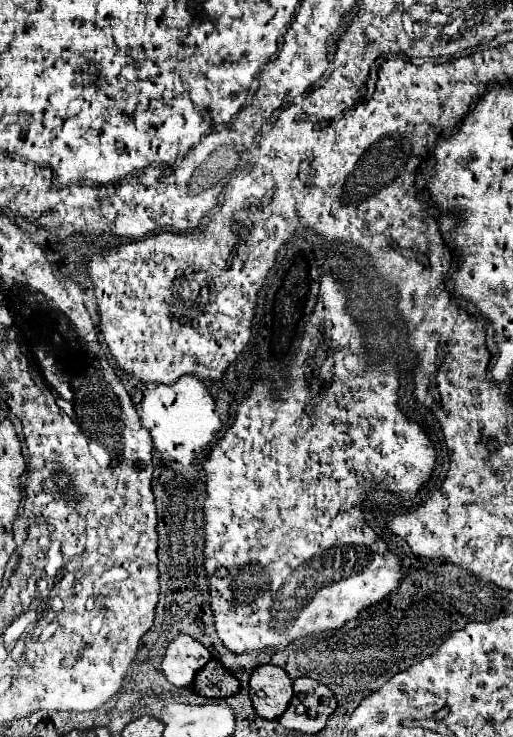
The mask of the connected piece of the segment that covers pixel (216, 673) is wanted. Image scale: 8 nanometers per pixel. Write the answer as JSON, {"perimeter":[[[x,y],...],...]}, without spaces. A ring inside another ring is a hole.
{"perimeter":[[[211,658],[211,662],[207,662],[207,664],[195,674],[195,680],[193,680],[193,690],[195,690],[199,696],[213,698],[213,700],[229,698],[229,696],[235,694],[239,688],[241,688],[239,680],[237,680],[233,674],[229,674],[229,670],[223,668],[221,662],[215,660],[215,658]]]}

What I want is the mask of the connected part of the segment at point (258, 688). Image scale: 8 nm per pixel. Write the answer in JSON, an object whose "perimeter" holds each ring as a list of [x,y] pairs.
{"perimeter":[[[257,666],[249,678],[249,696],[255,712],[265,720],[277,720],[289,706],[293,680],[279,666]]]}

